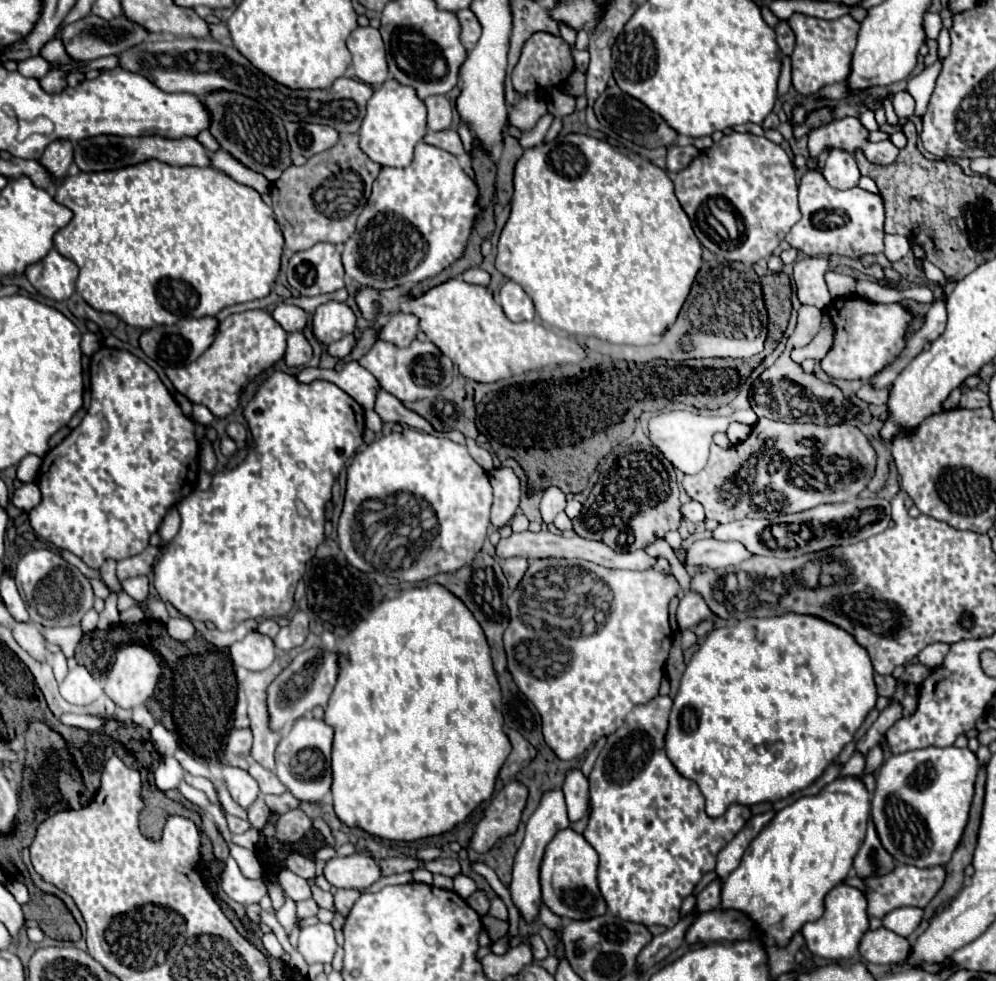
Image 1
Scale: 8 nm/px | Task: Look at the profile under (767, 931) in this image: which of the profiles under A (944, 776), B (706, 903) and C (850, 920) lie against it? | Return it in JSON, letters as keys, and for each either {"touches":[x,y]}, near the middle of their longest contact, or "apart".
{"A":{"touches":[870,804]},"B":{"touches":[720,894]},"C":{"touches":[824,906]}}

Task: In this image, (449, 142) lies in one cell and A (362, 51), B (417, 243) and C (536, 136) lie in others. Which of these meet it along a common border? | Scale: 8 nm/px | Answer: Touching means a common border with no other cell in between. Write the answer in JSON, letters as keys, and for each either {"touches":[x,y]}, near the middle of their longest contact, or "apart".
{"A":"apart","B":{"touches":[439,147]},"C":"apart"}

